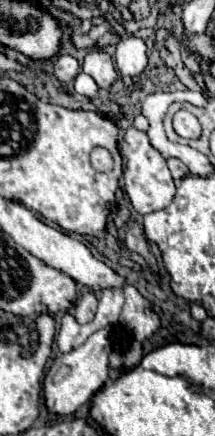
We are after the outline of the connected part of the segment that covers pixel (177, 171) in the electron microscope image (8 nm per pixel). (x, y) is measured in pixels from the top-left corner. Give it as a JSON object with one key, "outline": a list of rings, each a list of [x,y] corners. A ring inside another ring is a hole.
{"outline":[[[170,157],[170,159],[166,159],[166,163],[168,163],[168,169],[172,171],[172,177],[174,177],[174,179],[182,179],[182,177],[188,175],[188,167],[186,167],[180,159]]]}

